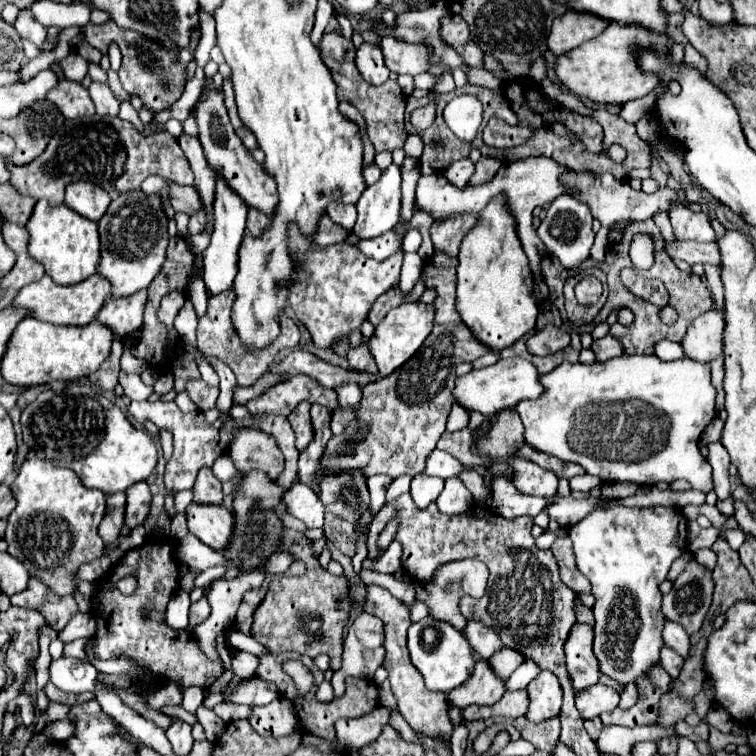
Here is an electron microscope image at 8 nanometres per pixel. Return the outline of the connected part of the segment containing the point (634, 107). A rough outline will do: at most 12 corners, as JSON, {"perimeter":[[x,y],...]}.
{"perimeter":[[655,92],[623,104],[619,116],[635,124],[655,106]]}

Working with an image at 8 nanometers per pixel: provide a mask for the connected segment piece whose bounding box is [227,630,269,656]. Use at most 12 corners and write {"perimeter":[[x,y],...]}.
{"perimeter":[[237,630],[227,632],[235,650],[255,656],[269,654],[255,638]]}

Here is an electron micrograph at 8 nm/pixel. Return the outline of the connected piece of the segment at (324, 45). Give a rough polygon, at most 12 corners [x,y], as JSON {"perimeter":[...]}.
{"perimeter":[[337,32],[319,42],[339,100],[365,118],[375,152],[401,148],[405,94],[371,86],[355,46]]}

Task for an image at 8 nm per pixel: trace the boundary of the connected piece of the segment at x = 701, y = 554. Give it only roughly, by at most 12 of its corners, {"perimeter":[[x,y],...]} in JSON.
{"perimeter":[[709,548],[697,550],[695,560],[707,570],[715,568],[715,554]]}

